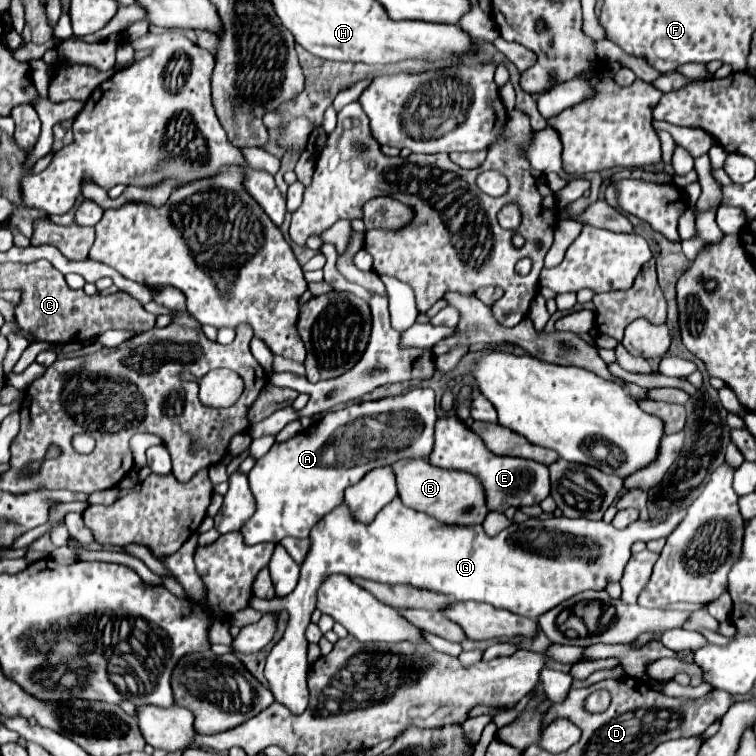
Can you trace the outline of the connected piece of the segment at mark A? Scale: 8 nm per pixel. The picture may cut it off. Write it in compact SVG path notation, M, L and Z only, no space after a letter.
M416 388L402 396L360 402L326 412L316 424L274 446L250 470L250 488L256 498L254 516L242 524L246 544L280 542L286 536L308 538L312 526L338 506L344 490L372 468L402 458L426 458L434 444L434 390Z

